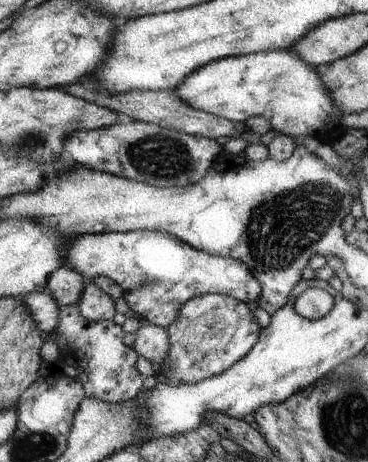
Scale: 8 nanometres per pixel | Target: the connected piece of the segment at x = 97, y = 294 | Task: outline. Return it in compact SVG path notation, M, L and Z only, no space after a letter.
M88 281L76 304L79 312L88 320L109 320L115 316L115 302L103 292L103 289L93 281Z

